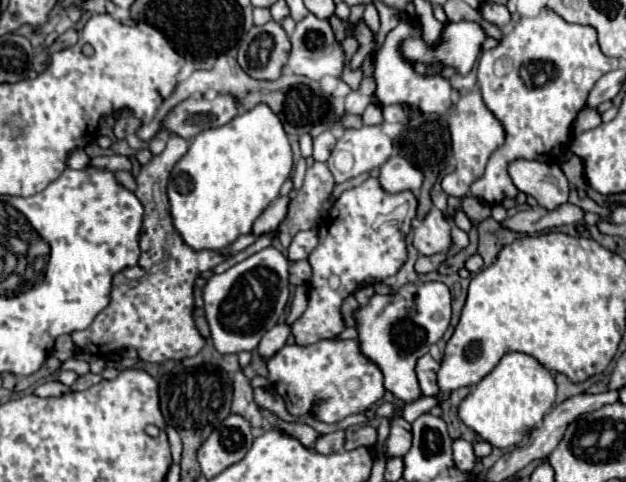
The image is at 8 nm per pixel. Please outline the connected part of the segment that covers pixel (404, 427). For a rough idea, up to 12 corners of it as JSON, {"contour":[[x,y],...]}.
{"contour":[[405,419],[391,421],[387,457],[403,457],[413,443]]}

